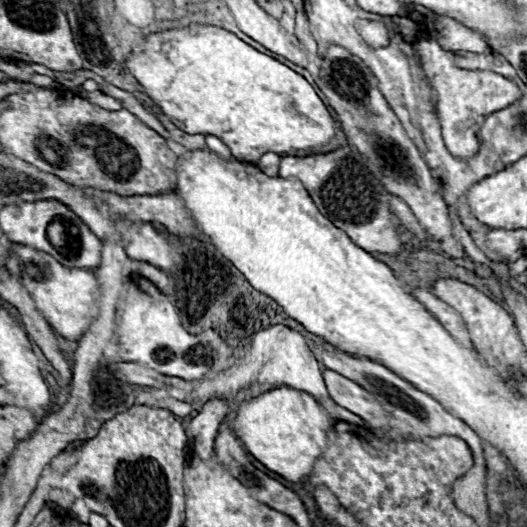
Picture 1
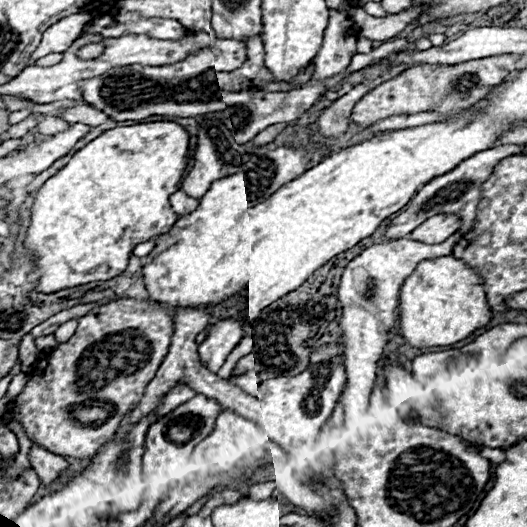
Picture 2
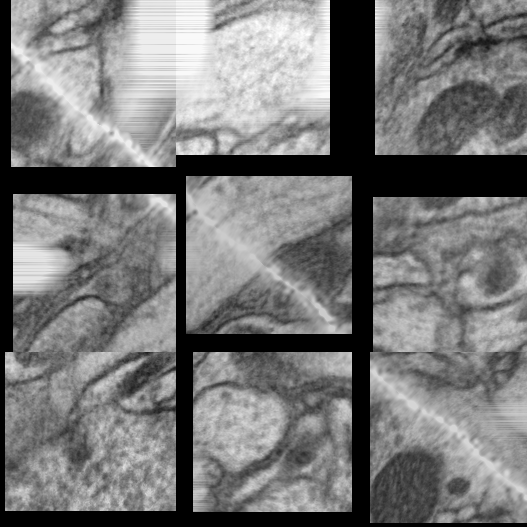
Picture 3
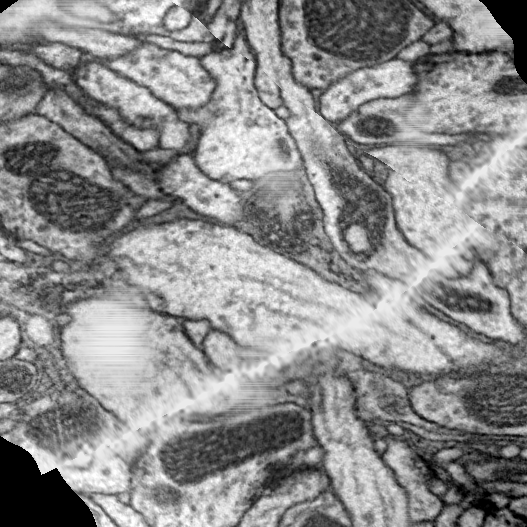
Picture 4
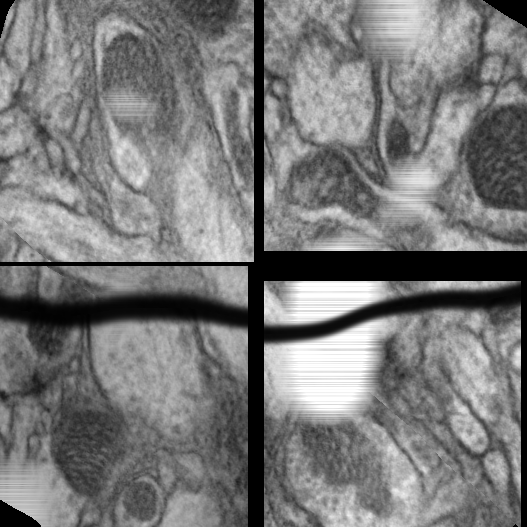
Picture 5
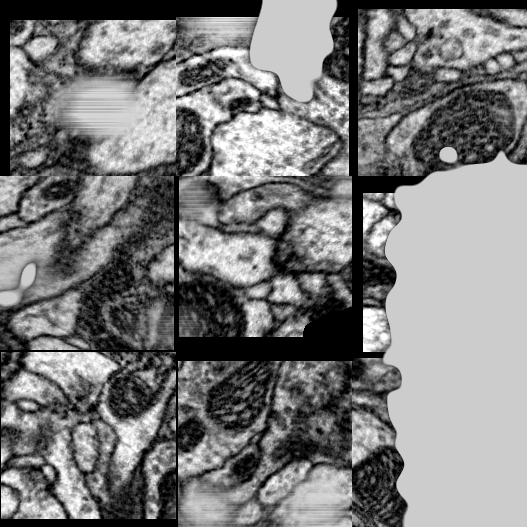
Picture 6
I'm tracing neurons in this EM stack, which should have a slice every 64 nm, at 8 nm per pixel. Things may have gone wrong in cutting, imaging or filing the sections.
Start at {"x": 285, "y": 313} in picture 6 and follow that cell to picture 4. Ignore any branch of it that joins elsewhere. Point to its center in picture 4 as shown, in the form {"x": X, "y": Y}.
{"x": 440, "y": 31}

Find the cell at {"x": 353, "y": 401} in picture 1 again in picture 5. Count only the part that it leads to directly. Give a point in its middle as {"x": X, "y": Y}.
{"x": 275, "y": 112}

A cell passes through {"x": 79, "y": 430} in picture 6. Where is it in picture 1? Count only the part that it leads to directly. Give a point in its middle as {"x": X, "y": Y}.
{"x": 139, "y": 374}

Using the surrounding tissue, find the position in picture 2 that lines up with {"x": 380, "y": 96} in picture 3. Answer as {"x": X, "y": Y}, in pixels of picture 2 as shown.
{"x": 109, "y": 283}

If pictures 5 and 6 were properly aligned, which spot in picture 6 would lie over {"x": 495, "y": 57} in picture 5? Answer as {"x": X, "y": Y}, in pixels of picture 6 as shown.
{"x": 294, "y": 290}

